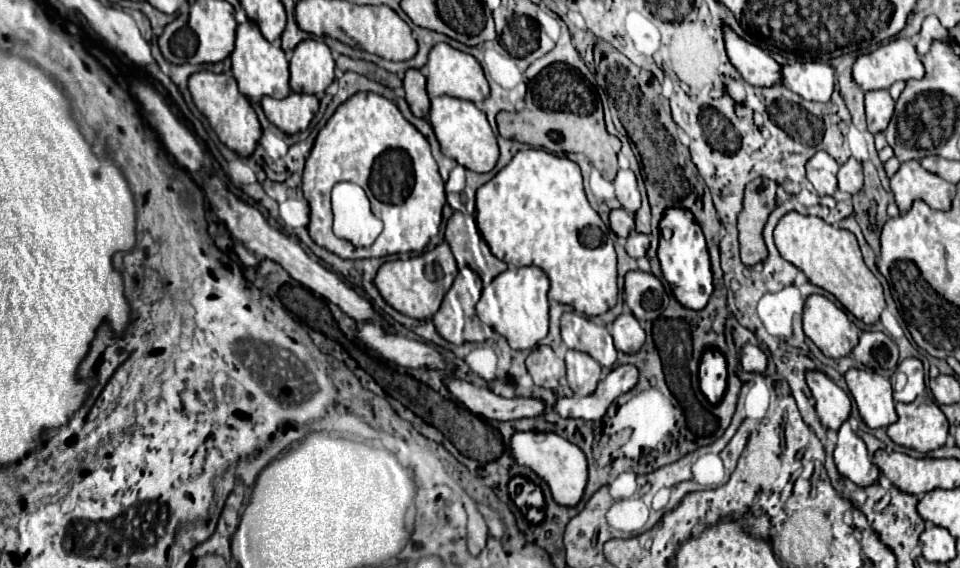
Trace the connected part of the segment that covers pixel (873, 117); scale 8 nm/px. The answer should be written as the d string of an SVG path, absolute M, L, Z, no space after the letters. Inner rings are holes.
M888 90L866 92L866 120L872 134L884 132L894 114L894 100Z

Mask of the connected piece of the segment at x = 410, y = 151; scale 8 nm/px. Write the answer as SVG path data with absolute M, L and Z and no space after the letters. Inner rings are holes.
M358 92L358 96L346 100L346 104L342 104L342 108L338 108L328 124L320 130L305 163L302 191L310 204L310 238L318 246L348 260L382 258L400 252L422 252L430 238L434 238L440 230L442 206L446 202L444 181L440 178L436 160L432 158L428 140L400 114L394 102L374 92ZM344 180L366 190L368 198L374 200L374 214L384 222L382 234L368 248L356 248L332 234L330 190L334 184Z

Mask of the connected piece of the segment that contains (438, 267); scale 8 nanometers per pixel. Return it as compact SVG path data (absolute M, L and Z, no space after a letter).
M442 242L440 246L436 246L434 250L426 250L420 256L412 256L408 260L390 260L384 262L376 274L376 288L380 290L382 298L396 308L398 312L416 318L416 320L426 320L432 318L438 308L442 298L446 296L446 292L450 290L454 278L456 278L458 270L456 270L456 260L450 252L450 246L446 242Z

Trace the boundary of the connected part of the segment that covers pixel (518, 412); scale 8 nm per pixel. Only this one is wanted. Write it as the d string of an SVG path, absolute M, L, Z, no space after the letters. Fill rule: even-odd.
M448 380L448 390L474 414L486 420L520 420L542 416L546 404L542 398L504 398L486 388L478 388L470 382Z

